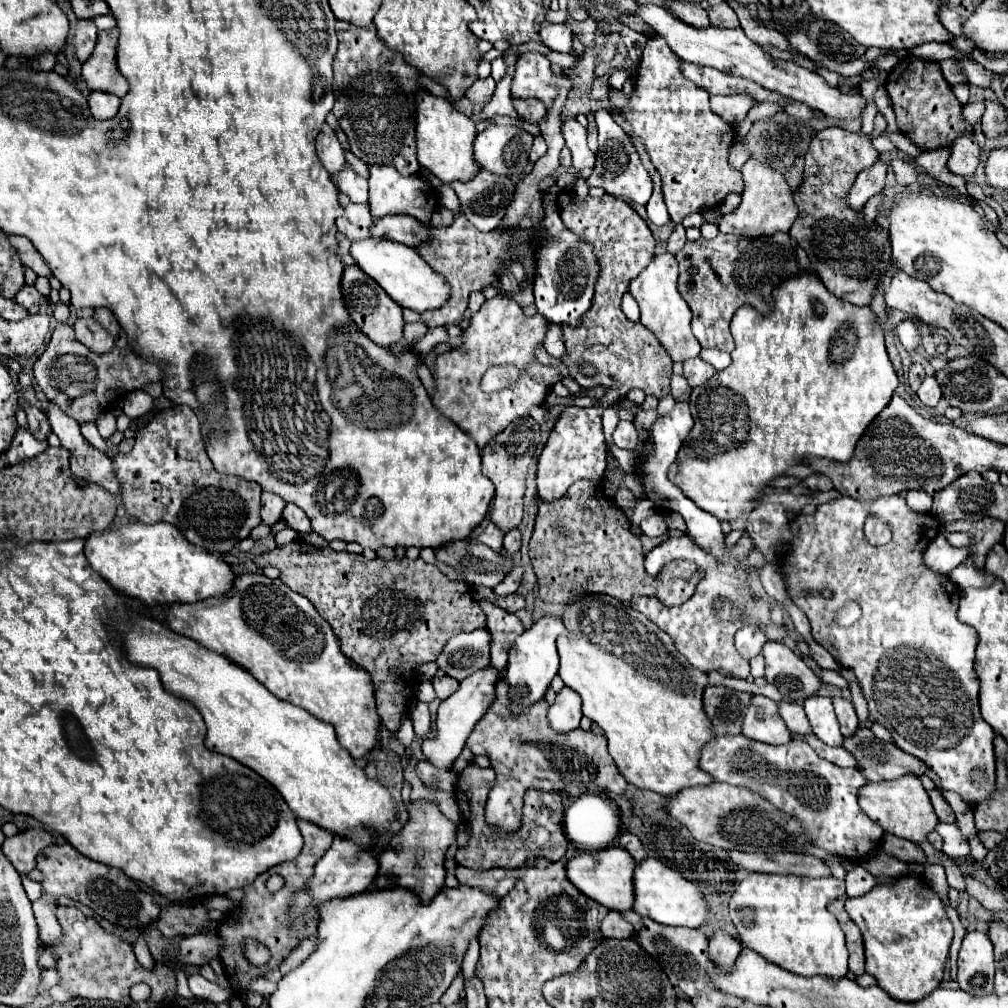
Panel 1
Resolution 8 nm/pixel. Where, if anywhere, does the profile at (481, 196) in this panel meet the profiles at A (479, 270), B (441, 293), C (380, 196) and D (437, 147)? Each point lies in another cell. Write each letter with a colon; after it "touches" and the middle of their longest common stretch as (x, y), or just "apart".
A: touches (475, 226)
B: apart
C: apart
D: touches (465, 181)

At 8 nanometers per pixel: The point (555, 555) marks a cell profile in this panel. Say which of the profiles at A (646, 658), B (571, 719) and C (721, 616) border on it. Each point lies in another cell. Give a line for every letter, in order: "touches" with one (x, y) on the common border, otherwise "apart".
A: touches (599, 593)
B: apart
C: touches (660, 571)

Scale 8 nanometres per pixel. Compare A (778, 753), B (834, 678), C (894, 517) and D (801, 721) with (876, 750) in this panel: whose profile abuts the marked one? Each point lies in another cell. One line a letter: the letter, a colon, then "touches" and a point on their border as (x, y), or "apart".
A: touches (863, 774)
B: apart
C: touches (912, 754)
D: apart

